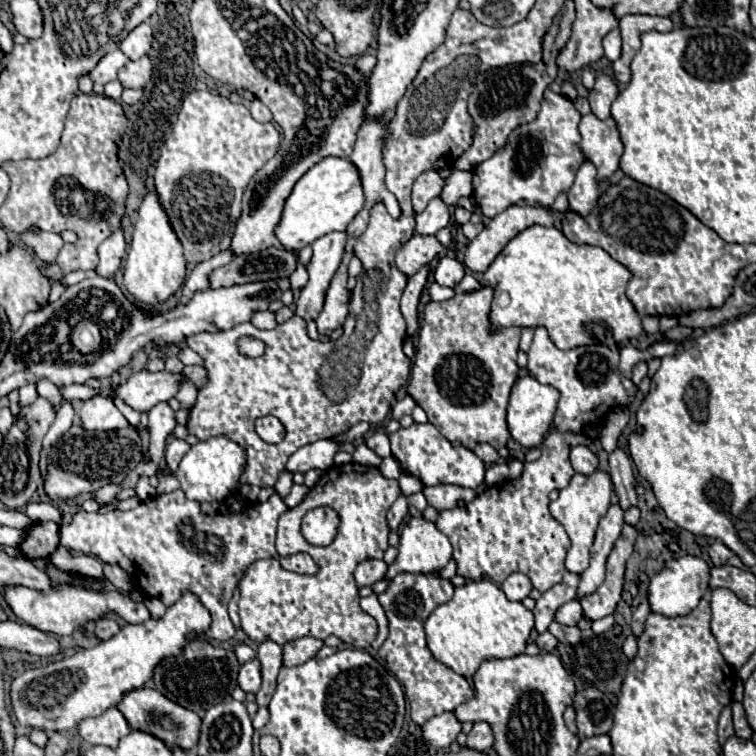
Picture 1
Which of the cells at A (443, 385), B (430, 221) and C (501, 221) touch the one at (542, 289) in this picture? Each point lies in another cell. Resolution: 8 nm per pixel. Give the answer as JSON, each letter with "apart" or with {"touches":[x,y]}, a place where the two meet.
{"A":{"touches":[490,312]},"B":"apart","C":{"touches":[512,239]}}

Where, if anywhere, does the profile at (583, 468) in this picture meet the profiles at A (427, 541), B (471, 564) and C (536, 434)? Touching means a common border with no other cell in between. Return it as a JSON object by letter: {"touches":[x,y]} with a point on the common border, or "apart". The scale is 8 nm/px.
{"A":"apart","B":{"touches":[570,452]},"C":"apart"}

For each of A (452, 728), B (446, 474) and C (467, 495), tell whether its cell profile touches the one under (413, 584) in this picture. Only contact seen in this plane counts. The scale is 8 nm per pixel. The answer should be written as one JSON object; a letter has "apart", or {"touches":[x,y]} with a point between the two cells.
{"A":{"touches":[436,715]},"B":"apart","C":"apart"}

